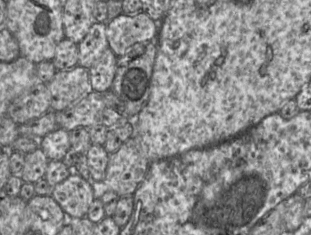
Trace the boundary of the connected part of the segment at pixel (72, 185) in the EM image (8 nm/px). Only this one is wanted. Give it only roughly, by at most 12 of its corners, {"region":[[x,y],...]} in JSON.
{"region":[[72,172],[51,196],[68,217],[83,218],[96,189]]}

